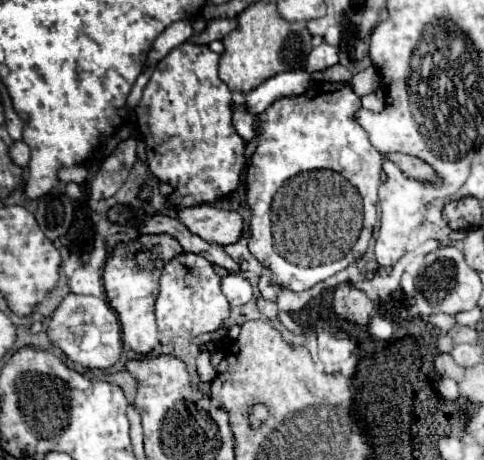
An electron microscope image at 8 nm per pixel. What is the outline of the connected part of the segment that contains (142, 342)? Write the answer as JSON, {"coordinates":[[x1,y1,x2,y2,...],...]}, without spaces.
{"coordinates":[[141,235,135,243,121,243,109,255,105,265,105,291,107,299,111,297,111,307,117,311,123,327,123,343,135,353,149,355,155,345,159,345,159,331,155,323,155,297,159,293,159,277,165,263,183,253,183,247,177,239,169,235]]}

